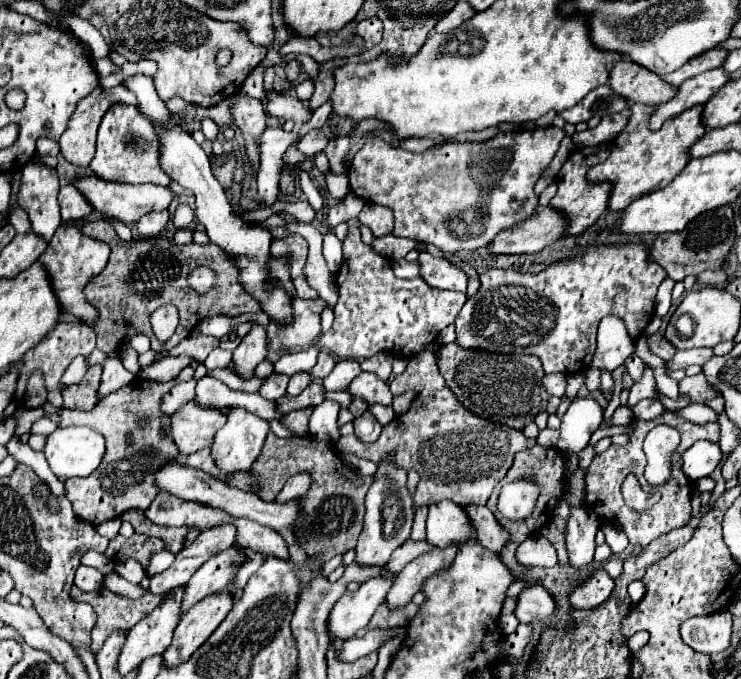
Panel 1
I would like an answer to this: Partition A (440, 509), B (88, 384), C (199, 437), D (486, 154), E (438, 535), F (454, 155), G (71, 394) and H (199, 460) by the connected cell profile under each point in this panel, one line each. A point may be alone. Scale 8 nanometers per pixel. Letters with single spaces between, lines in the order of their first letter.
A E
B G
C
D F
H

